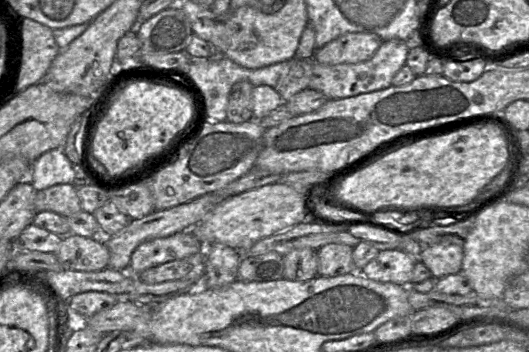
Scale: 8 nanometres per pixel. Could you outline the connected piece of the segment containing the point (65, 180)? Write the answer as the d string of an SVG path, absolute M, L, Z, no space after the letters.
M57 148L38 157L21 182L29 182L36 191L41 191L57 184L72 184L74 178L73 164L62 149Z

